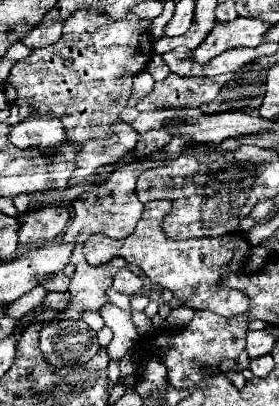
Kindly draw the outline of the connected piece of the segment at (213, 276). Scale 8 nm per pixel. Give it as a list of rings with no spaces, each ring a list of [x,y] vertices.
[[[151,201],[145,203],[143,219],[137,223],[133,235],[123,241],[115,241],[102,234],[91,235],[85,243],[85,257],[92,266],[103,265],[113,257],[123,257],[127,263],[137,265],[143,273],[163,289],[171,289],[175,299],[187,299],[191,309],[209,309],[223,317],[233,317],[249,309],[249,297],[245,293],[221,287],[221,275],[229,271],[239,271],[243,267],[249,243],[241,235],[223,235],[221,239],[189,239],[173,241],[161,231],[161,221],[165,213],[171,211],[171,201]]]

